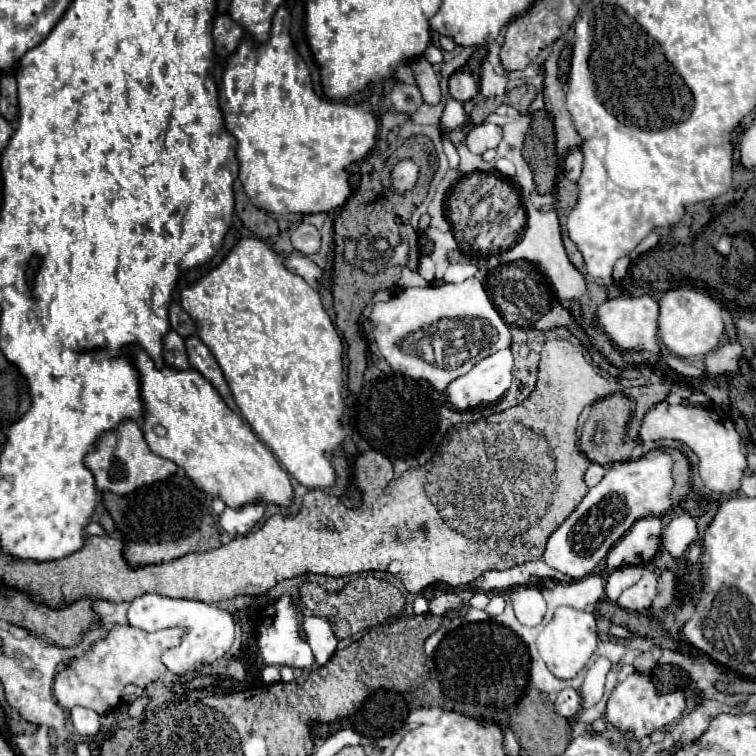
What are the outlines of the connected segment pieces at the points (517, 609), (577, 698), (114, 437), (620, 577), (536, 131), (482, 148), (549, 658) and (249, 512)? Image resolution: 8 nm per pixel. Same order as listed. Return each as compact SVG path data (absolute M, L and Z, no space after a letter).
M518 586L510 592L512 608L520 624L524 626L538 626L546 614L546 602L538 588L532 586Z
M566 688L558 694L556 702L554 702L554 708L558 714L562 714L564 718L574 718L580 710L582 710L582 696L580 692L576 692L574 688Z
M124 420L116 430L102 434L98 440L98 448L92 454L88 454L86 464L94 472L96 488L108 490L118 496L126 496L126 494L134 492L136 488L150 486L154 482L162 482L166 478L170 478L178 468L174 462L164 460L150 452L146 440L144 440L144 434L142 434L138 422L134 422L134 420Z
M624 566L624 568L614 570L606 582L606 596L612 602L616 602L626 588L630 588L632 584L636 584L640 580L640 576L642 576L640 566Z
M546 110L532 114L532 126L524 140L524 158L534 172L538 194L552 194L558 170L558 156L554 146L554 126Z
M480 124L480 126L474 126L468 136L466 136L466 146L470 152L474 154L482 154L490 148L496 148L502 140L502 128L498 124Z
M562 606L554 612L552 620L540 632L536 646L538 646L542 660L546 662L548 670L560 680L570 680L588 664L588 660L592 658L592 654L596 650L596 642L598 642L598 628L596 628L594 614Z
M248 504L248 506L242 506L238 510L234 508L226 508L220 518L218 518L218 524L228 532L228 534L246 534L250 532L258 520L264 516L264 506L262 504Z

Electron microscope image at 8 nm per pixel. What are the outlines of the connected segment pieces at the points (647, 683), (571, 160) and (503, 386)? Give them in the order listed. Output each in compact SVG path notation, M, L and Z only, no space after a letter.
M634 672L610 694L606 706L606 720L618 724L620 730L626 730L628 734L634 734L634 738L640 740L644 736L650 736L652 730L664 730L666 726L674 724L682 716L684 708L684 692L676 690L670 694L658 694L648 674Z
M580 148L570 150L570 154L566 156L566 162L564 162L564 170L572 182L576 182L580 178L580 172L582 172L582 150Z
M500 350L480 360L468 374L448 384L448 402L456 410L468 410L500 400L512 384L512 366L514 358L510 350Z

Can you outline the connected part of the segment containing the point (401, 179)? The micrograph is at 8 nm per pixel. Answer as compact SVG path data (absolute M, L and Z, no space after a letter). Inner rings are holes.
M400 160L394 164L390 172L390 190L396 194L406 194L412 192L416 182L418 182L418 166L412 160Z

